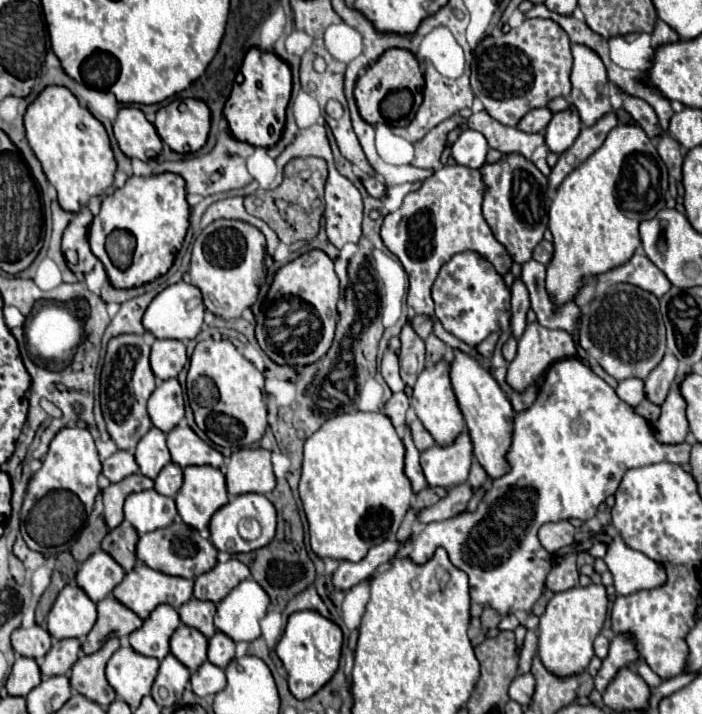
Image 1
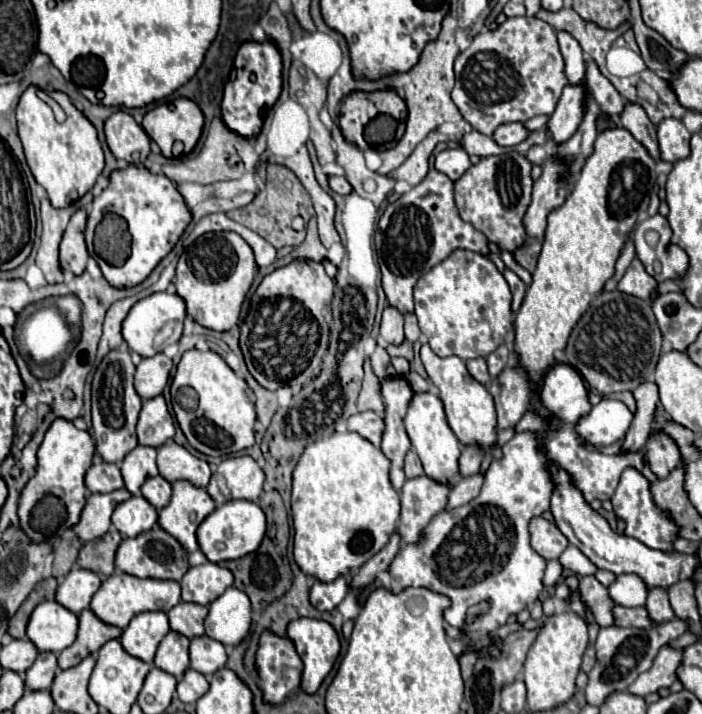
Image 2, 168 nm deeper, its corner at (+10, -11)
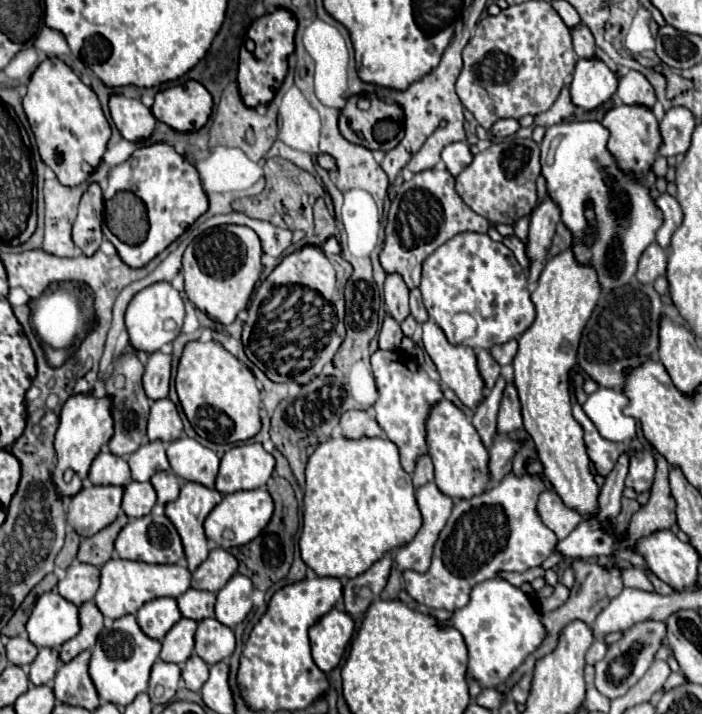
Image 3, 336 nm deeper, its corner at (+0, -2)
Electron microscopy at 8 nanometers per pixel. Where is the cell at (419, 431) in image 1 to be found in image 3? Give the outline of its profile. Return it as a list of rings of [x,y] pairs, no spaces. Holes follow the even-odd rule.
[[[422,456],[416,464],[416,470],[414,470],[414,488],[420,488],[422,484],[428,484],[432,480],[434,480],[432,460],[430,460],[430,456]]]

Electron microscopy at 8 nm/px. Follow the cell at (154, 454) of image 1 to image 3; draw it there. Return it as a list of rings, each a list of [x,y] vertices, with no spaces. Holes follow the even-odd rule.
[[[148,442],[140,446],[130,458],[128,458],[130,470],[132,470],[132,480],[146,482],[152,478],[152,474],[170,470],[166,450],[162,442]]]

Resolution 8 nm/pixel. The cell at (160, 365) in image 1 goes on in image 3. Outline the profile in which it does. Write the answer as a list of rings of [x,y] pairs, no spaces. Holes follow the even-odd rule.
[[[154,352],[150,354],[150,362],[146,364],[146,372],[142,378],[146,396],[150,400],[168,398],[168,384],[170,384],[170,354]]]

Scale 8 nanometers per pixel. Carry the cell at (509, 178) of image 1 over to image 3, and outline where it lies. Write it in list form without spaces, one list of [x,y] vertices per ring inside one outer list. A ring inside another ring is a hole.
[[[512,138],[490,144],[486,150],[478,152],[468,168],[464,168],[456,178],[458,196],[480,216],[488,218],[492,224],[514,224],[516,220],[528,216],[536,206],[536,178],[540,174],[540,146],[532,138]]]

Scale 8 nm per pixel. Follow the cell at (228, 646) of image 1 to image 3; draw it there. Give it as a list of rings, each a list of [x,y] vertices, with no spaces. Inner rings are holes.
[[[206,618],[198,622],[198,630],[194,636],[194,652],[206,662],[216,664],[220,660],[230,658],[234,652],[234,632],[220,624],[216,618]]]

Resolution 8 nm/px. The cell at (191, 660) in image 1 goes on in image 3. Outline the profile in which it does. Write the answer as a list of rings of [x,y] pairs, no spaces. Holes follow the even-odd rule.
[[[180,618],[170,632],[164,636],[162,640],[162,652],[160,658],[166,662],[174,662],[178,666],[182,666],[192,650],[194,650],[194,632],[196,632],[196,622],[190,618]]]

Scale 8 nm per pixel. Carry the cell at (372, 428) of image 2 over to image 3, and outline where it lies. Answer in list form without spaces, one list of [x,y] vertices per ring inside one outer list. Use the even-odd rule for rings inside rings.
[[[354,410],[354,412],[344,412],[340,418],[340,428],[342,428],[342,436],[350,438],[350,440],[358,440],[358,438],[374,438],[374,436],[382,436],[382,430],[378,426],[378,422],[374,420],[374,416],[370,412],[362,412],[362,410]]]

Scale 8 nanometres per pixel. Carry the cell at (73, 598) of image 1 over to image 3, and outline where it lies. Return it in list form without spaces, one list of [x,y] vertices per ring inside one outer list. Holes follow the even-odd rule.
[[[56,590],[42,594],[26,622],[28,640],[36,648],[60,648],[80,632],[78,608]]]

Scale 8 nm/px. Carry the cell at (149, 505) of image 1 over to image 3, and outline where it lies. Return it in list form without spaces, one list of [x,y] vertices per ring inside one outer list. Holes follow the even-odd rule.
[[[130,482],[124,486],[124,496],[122,496],[122,510],[130,518],[140,518],[150,514],[150,510],[156,504],[156,492],[150,482]]]

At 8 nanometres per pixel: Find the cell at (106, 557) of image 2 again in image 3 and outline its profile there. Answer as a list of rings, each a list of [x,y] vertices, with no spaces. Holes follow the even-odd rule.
[[[124,512],[118,514],[118,518],[106,526],[104,530],[100,530],[98,534],[84,538],[80,542],[80,550],[78,550],[78,560],[92,564],[92,566],[102,566],[104,562],[108,562],[114,554],[114,540],[118,536],[118,532],[128,524],[128,516]]]

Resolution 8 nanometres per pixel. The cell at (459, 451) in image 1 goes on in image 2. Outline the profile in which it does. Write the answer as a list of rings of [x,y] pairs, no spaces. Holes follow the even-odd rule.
[[[420,475],[404,483],[400,491],[402,513],[398,523],[398,533],[404,545],[414,543],[422,527],[426,527],[434,515],[444,511],[448,493],[450,483],[440,483],[428,475]]]

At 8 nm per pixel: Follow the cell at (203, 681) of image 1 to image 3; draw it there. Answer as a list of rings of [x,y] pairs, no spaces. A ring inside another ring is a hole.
[[[192,654],[186,660],[184,668],[182,668],[182,678],[184,678],[184,686],[188,690],[196,690],[198,692],[200,686],[208,680],[208,664],[200,656]]]

